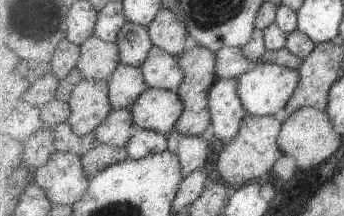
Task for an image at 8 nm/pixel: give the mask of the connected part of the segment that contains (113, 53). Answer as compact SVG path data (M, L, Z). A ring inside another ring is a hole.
M96 34L81 45L77 69L84 80L108 80L122 63L117 42L106 42Z

